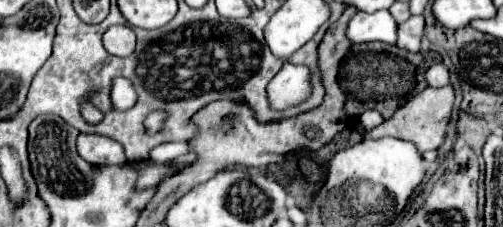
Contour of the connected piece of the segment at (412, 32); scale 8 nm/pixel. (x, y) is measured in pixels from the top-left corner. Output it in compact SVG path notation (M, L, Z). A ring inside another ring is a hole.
M412 16L404 24L398 26L398 48L404 48L408 52L420 52L420 44L424 38L426 20L424 16Z

